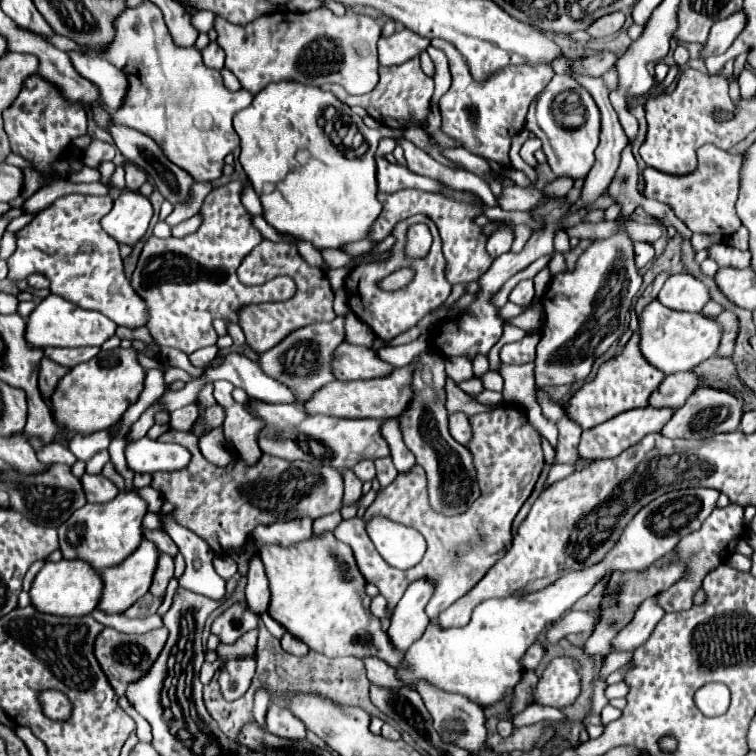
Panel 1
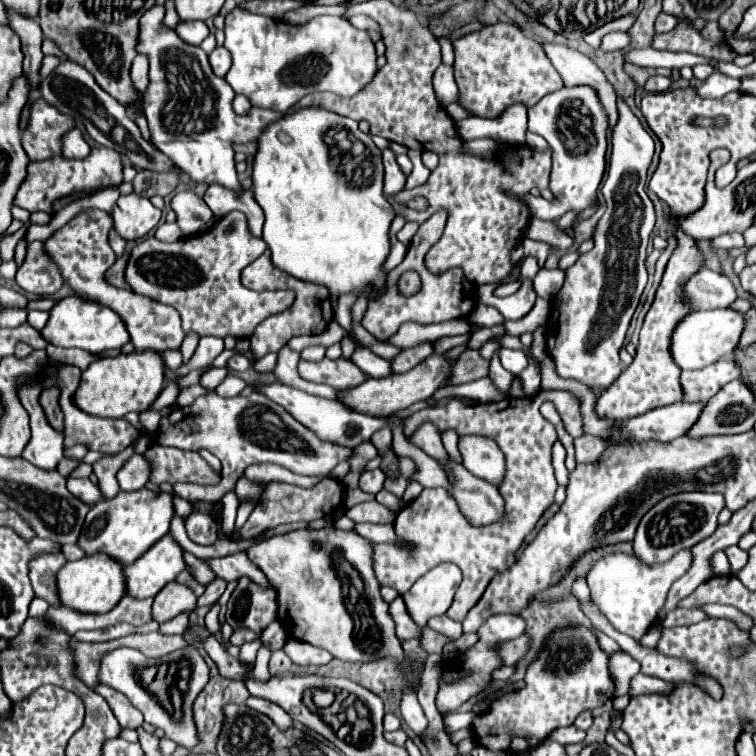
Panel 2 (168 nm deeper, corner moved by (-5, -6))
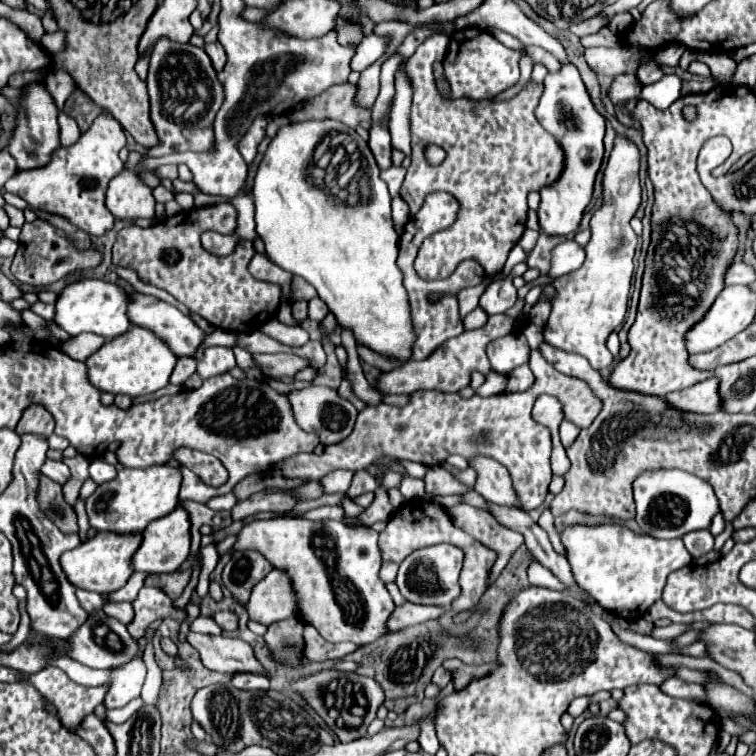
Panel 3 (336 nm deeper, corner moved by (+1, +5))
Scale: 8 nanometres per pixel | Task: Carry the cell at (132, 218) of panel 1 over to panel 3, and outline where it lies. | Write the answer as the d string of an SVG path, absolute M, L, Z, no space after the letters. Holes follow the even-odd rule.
M123 171L117 177L113 177L105 197L105 203L115 219L153 219L155 215L155 199L151 195L151 189L135 173Z

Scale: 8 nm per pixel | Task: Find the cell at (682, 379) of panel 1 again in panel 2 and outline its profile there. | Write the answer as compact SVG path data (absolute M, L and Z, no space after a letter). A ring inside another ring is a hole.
M723 358L701 370L687 370L681 374L681 386L685 390L683 402L707 402L723 384L739 378L739 366L733 358Z

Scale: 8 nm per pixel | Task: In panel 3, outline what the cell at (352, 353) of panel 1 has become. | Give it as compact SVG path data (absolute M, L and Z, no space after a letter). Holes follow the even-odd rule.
M277 353L277 355L253 355L261 365L267 377L295 377L301 369L309 367L309 359L295 353Z

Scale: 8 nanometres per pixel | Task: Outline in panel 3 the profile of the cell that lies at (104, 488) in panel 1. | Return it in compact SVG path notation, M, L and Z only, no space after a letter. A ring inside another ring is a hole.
M45 461L45 465L41 467L41 473L45 473L49 479L53 479L53 481L57 481L57 483L61 483L61 485L65 485L67 483L67 479L71 477L71 473L69 473L69 467L63 463L63 461Z

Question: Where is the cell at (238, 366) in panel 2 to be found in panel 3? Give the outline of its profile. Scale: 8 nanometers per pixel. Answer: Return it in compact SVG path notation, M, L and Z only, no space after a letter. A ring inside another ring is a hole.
M209 347L203 353L203 359L197 365L197 373L207 379L219 373L229 371L231 367L235 367L235 357L233 351L229 347Z

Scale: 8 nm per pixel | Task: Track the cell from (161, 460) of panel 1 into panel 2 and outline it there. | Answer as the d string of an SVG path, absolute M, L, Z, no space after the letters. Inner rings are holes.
M133 454L123 468L117 472L117 482L121 486L121 490L131 492L131 490L139 490L147 484L149 480L149 464L147 460L143 460L141 454Z

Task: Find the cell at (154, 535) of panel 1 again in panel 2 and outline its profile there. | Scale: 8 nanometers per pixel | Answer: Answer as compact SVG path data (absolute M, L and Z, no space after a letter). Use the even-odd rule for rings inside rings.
M241 550L241 552L235 552L235 554L229 554L229 556L223 556L223 558L213 558L211 560L211 568L215 570L215 574L223 580L239 580L241 576L249 576L251 580L257 580L259 584L269 584L265 574L247 558L247 554Z

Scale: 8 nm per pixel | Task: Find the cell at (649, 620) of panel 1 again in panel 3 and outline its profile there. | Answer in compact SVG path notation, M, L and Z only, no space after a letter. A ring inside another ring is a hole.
M699 529L699 531L687 533L683 537L683 543L685 543L691 559L695 561L713 549L713 535L709 529Z

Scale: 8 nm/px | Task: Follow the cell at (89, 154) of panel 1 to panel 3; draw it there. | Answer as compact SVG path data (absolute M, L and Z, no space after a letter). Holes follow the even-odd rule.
M103 113L93 121L89 131L85 131L75 145L67 149L57 147L51 153L51 161L41 169L19 171L5 183L5 191L15 193L25 201L29 199L27 203L33 209L65 217L69 223L89 235L107 235L113 229L115 217L105 207L105 185L123 169L123 161L119 159L119 151L123 147L125 133L119 121Z

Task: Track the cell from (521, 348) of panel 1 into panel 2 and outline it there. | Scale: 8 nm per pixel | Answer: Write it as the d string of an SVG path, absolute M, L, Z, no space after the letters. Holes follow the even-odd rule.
M501 348L499 350L499 360L503 364L505 370L513 372L515 376L521 374L527 368L527 356L521 350L509 350L509 348Z

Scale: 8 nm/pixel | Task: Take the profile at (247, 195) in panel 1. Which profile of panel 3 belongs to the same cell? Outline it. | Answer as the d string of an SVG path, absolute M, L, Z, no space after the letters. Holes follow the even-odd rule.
M161 37L151 51L147 89L151 101L151 121L159 137L159 145L149 149L148 156L161 157L173 151L207 153L215 149L213 121L225 101L225 89L217 79L211 59L201 47Z

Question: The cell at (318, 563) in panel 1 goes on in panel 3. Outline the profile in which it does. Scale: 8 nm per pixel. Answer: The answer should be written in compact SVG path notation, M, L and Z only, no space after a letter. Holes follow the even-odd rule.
M293 517L255 519L245 525L233 549L257 551L275 569L289 575L297 597L297 615L313 625L329 643L351 641L369 645L389 635L387 621L395 609L385 583L379 579L379 533L373 527L345 525L343 521L309 521Z

